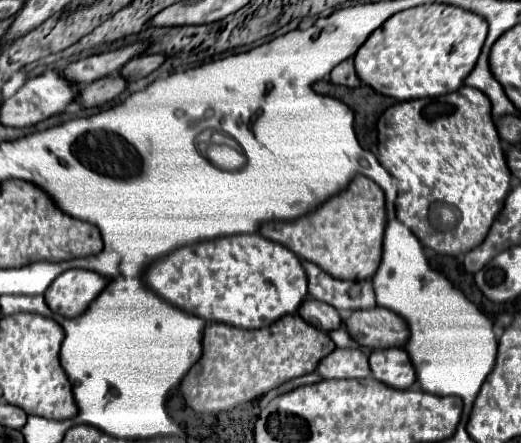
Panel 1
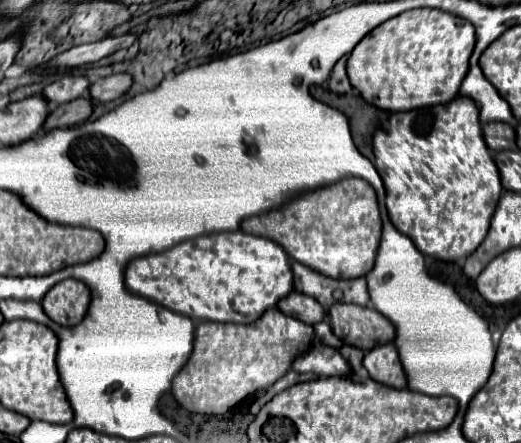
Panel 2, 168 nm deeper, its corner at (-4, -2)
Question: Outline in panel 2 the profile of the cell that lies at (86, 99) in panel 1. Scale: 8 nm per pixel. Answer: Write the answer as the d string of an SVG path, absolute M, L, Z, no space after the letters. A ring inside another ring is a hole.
M75 99L75 101L63 103L59 107L53 107L53 109L49 109L49 115L43 123L43 129L79 125L79 123L89 119L91 109L93 109L93 103L89 99Z

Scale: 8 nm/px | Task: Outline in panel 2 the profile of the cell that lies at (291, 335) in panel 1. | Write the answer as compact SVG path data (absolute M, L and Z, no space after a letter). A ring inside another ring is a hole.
M277 307L267 309L249 325L199 321L195 325L191 357L175 375L171 393L177 403L191 413L221 415L241 399L271 387L279 377L283 377L299 351L307 351L311 339L311 325L283 315Z

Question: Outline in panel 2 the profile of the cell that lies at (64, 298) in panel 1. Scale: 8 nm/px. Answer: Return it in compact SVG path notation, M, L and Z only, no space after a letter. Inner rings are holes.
M65 279L51 287L43 297L41 305L45 313L59 325L77 325L87 313L91 293L77 279Z

